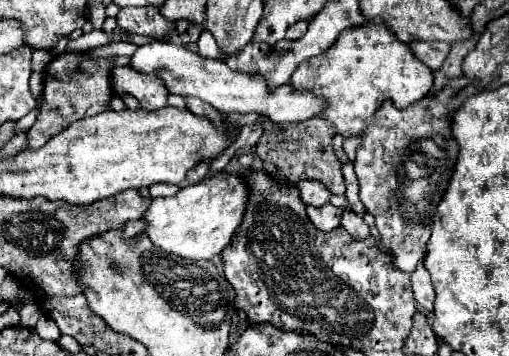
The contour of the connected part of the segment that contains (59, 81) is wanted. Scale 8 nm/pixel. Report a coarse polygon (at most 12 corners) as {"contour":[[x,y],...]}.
{"contour":[[64,52],[44,72],[28,146],[108,110],[108,58]]}

